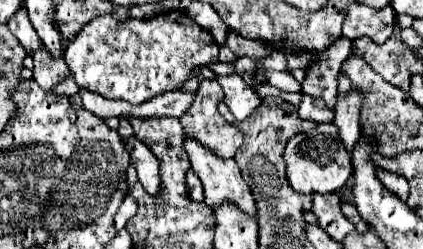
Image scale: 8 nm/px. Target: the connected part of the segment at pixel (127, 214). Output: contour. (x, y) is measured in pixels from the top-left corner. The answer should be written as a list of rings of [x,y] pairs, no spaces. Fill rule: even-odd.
[[[127,195],[127,199],[123,199],[123,203],[121,203],[121,207],[119,207],[117,215],[115,215],[115,229],[117,231],[125,229],[125,223],[135,215],[135,211],[137,211],[137,205],[131,199],[131,195]]]

